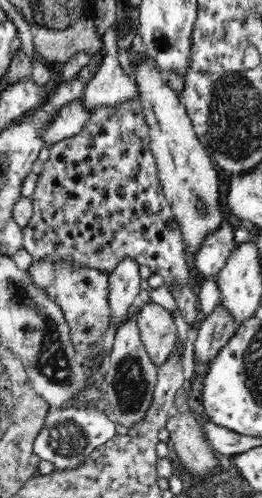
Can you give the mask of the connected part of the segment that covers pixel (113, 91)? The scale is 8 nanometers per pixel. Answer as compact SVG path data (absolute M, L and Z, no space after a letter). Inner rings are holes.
M116 23L102 35L106 55L97 73L84 88L85 105L89 110L109 105L119 106L131 100L139 101L137 82L131 80L118 60L119 34Z

